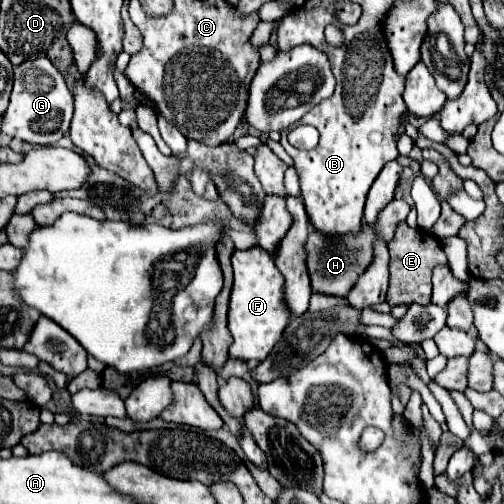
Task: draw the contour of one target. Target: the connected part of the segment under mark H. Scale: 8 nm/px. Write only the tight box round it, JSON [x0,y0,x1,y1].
[305,224,373,296]

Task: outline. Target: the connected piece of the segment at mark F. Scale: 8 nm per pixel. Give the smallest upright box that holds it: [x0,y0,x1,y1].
[229,246,291,360]

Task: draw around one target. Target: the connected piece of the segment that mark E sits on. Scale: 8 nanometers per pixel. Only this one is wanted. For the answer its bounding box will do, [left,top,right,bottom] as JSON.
[387,222,447,306]

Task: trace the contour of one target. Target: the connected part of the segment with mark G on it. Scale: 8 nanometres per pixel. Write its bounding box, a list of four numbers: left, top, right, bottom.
[1,60,73,146]

